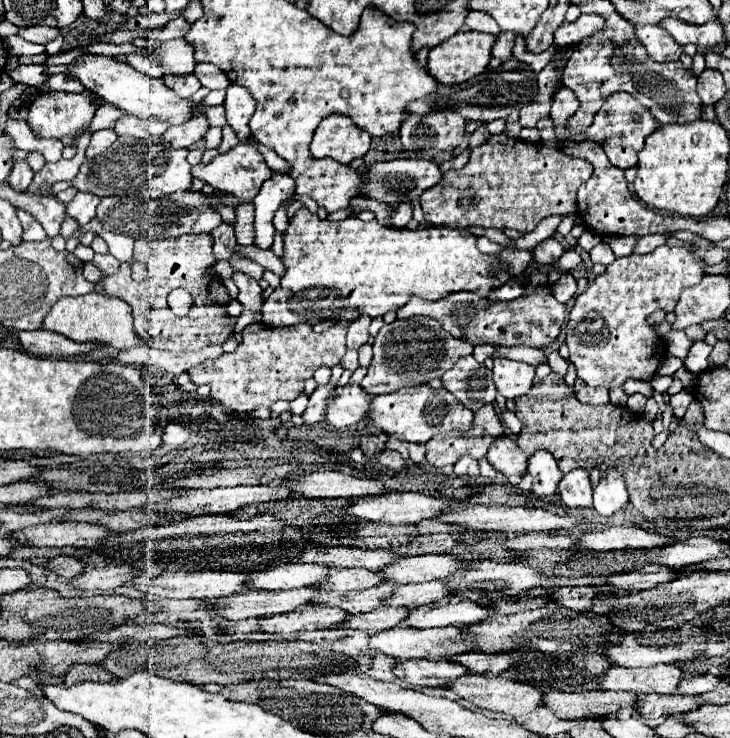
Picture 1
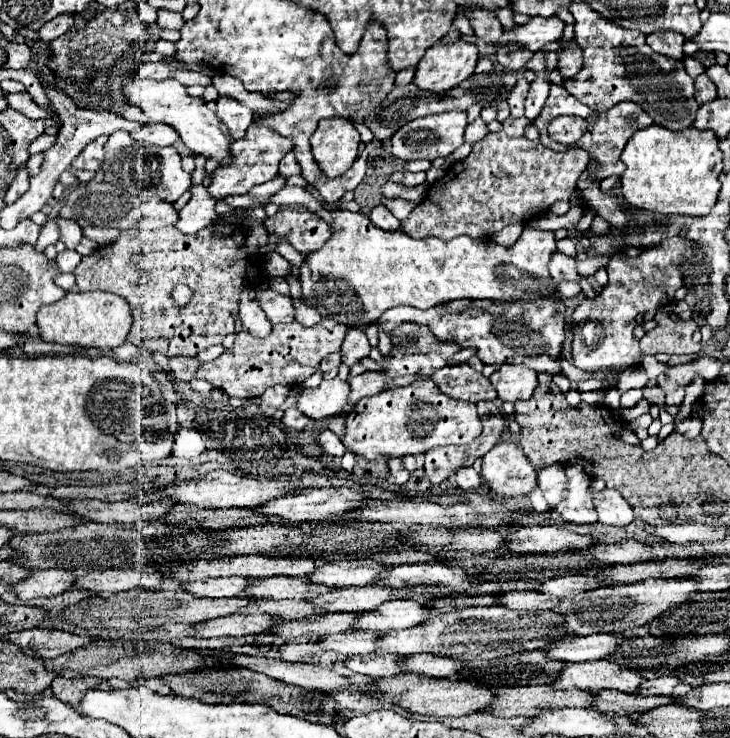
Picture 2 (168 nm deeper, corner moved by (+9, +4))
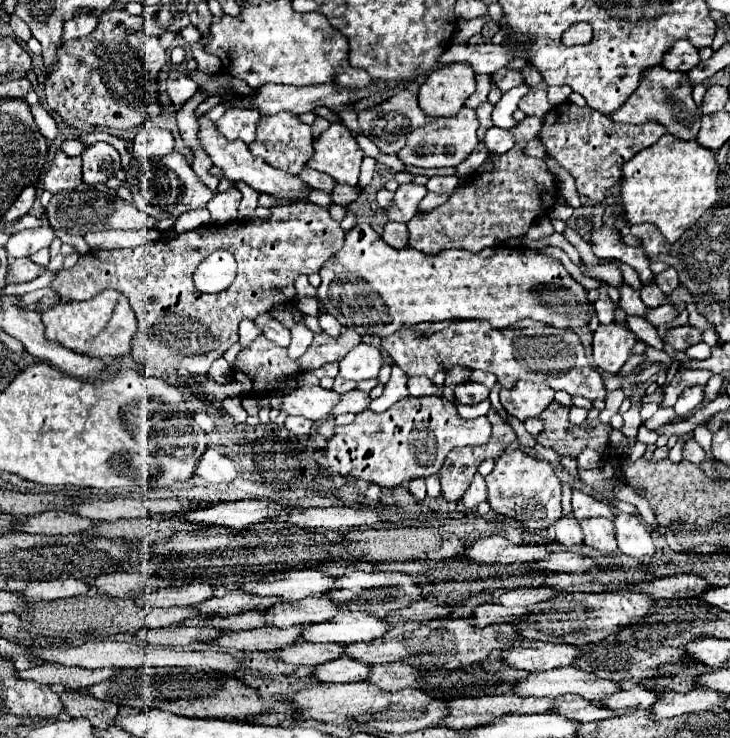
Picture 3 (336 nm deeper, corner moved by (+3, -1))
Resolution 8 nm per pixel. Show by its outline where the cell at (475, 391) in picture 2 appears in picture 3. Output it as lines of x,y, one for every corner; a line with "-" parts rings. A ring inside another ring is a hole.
465,382
455,386
455,396
462,405
473,406
489,398
489,390
477,382

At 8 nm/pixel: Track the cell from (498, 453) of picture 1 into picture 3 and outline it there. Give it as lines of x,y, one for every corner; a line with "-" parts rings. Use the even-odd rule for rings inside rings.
507,450
497,458
487,480
487,502
495,514
513,520
545,520
545,528
553,526
561,516
561,482
545,460
537,460
523,450

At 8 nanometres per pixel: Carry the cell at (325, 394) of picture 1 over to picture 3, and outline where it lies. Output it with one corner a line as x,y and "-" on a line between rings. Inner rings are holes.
287,416
287,420
285,420
285,428
287,428
289,432
293,432
295,436
305,436
305,434
309,434
311,426
313,426
313,422
307,420
307,418
303,418
303,416

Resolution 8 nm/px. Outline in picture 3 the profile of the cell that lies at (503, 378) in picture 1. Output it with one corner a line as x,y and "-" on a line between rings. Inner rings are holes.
519,382
515,388
501,388
501,404
505,410
525,422
529,418
539,418
541,412
555,400
555,390
545,382

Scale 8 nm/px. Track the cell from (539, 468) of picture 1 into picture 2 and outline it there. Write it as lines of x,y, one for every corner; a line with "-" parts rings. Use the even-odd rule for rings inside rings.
549,465
537,469
537,483
543,491
543,497
551,507
561,501
561,493
565,489
565,471
559,465

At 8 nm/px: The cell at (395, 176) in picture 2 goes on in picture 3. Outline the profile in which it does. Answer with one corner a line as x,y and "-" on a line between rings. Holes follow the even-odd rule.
401,184
393,196
393,204
385,210
387,220
395,222
409,222
417,214
419,202
425,198
427,188
417,184

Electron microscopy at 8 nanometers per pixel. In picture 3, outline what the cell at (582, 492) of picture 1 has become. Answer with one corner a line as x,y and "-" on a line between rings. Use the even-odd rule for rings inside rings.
603,518
583,520
581,530
585,534
585,544
591,548
597,548
603,556
621,554
615,540
615,526
611,520
603,520

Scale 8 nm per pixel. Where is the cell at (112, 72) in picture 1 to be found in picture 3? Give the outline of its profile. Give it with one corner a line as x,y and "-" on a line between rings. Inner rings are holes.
199,116
197,118
199,124
201,124
201,130
199,130
199,138
201,138
201,144
205,148
205,152
211,156
213,164
219,166
225,174
225,178
229,180
235,180
235,182
245,182
249,184
253,190
257,190
259,194
269,194
277,200
299,200
299,202
307,202
307,196
309,196
309,190
311,186
307,186
299,176
295,174
289,174
285,170
277,170
273,166
269,166
265,160
253,156
247,148
247,144
243,144
243,140
235,140
235,142
227,142
219,136
219,132
215,132
215,124
211,120
207,120
205,116

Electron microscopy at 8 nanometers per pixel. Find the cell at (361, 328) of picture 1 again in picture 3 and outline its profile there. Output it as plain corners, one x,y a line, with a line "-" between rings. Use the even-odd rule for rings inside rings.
359,344
355,346
341,362
339,362
339,374
345,380
371,380
379,376
379,370
383,366
379,348
373,344

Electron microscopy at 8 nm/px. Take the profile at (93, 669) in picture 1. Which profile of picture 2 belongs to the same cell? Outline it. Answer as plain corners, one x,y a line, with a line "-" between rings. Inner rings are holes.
55,677
51,683
51,689
57,699
63,703
77,705
81,695
87,689
111,689
111,685
105,679
99,677
81,677
81,679
65,679
65,677

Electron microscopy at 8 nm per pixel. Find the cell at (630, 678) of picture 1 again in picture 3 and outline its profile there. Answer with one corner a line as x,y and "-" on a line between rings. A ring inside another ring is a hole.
573,666
555,668
551,672
541,672
541,674
529,674
527,678
515,682
517,696
537,696
537,698
541,698
541,696
555,698
559,694
577,694
585,700
599,702
617,690
619,690
617,682
601,680
595,674
581,672

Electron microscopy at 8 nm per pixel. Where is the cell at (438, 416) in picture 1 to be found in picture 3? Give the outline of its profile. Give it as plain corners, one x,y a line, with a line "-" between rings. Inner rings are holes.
407,396
395,402
383,414
363,410
355,416
353,424
335,426
335,434
323,448
323,464
317,472
327,478
353,476
381,488
407,486
413,478
427,478
437,474
453,448
487,444
489,438
491,424
487,416
463,420
456,406
447,398

